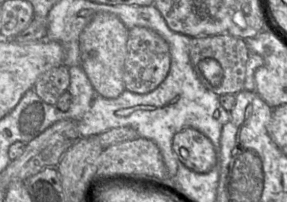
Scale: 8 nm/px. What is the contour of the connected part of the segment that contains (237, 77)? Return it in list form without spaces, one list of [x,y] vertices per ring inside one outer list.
[[[228,34],[191,38],[191,65],[201,83],[217,95],[234,94],[244,90],[249,49],[246,40]]]

